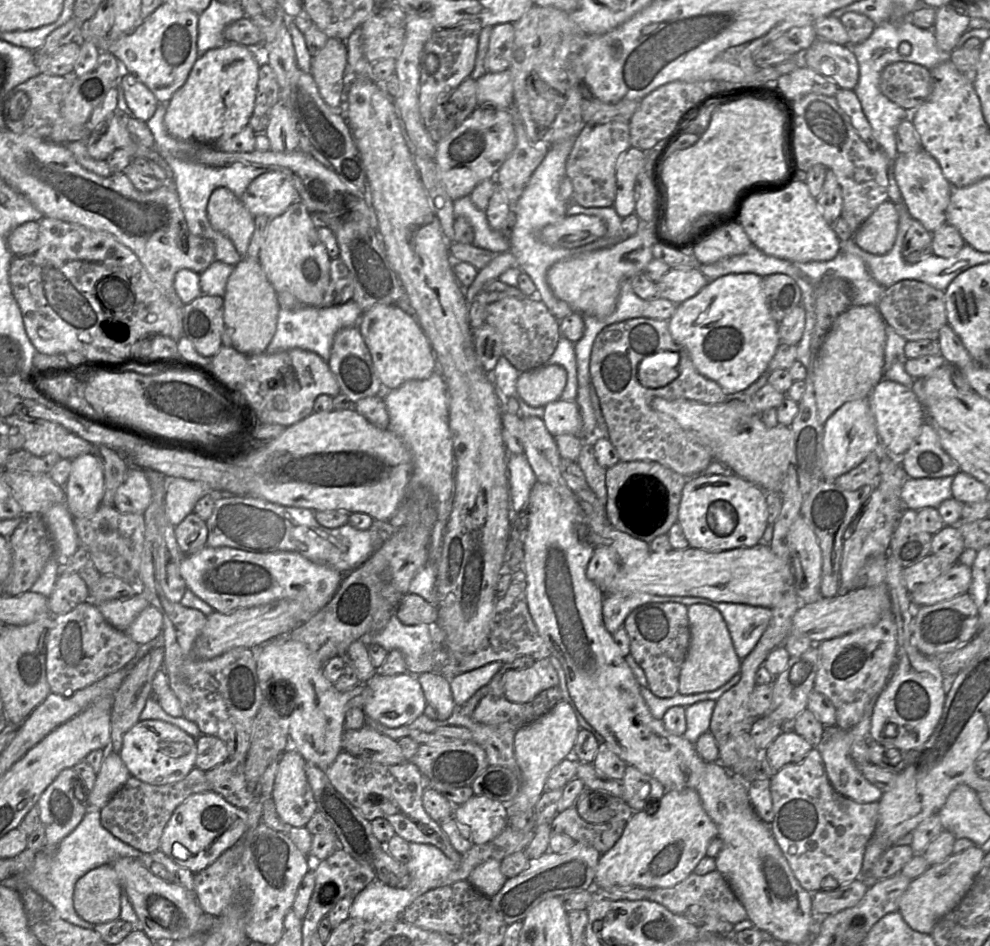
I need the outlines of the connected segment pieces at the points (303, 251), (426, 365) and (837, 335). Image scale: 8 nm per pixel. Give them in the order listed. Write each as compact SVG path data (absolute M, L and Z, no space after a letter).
M297 200L283 214L270 219L258 261L276 292L291 293L302 306L322 306L331 258L318 237L316 221L301 201Z
M377 304L363 312L360 334L371 355L384 390L393 390L409 380L424 380L437 369L437 360L421 326L396 304Z
M851 305L838 315L815 352L812 380L817 406L818 420L825 424L827 419L844 403L869 398L873 388L884 378L884 350L886 323L875 305Z

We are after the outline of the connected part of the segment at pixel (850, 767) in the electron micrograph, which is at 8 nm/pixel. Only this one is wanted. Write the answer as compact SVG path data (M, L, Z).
M875 700L866 707L861 721L849 730L839 729L830 737L826 737L816 748L819 751L827 778L833 788L841 795L859 803L878 802L883 791L871 784L860 772L857 764L850 755L851 744L856 738L869 737L871 728L871 717Z

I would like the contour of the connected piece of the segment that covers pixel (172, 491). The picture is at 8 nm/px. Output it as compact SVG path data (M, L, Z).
M166 477L164 508L166 517L173 526L194 512L198 500L213 491L199 481L184 478Z

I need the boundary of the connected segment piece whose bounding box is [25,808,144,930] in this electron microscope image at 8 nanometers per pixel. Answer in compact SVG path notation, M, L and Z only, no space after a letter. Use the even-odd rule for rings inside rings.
M89 808L82 821L60 842L56 851L51 853L42 849L35 853L33 868L25 875L25 881L53 905L62 919L81 928L94 930L94 926L83 920L74 909L73 893L76 882L90 870L111 864L117 858L137 858L141 855L144 853L122 842L102 826L99 809Z

